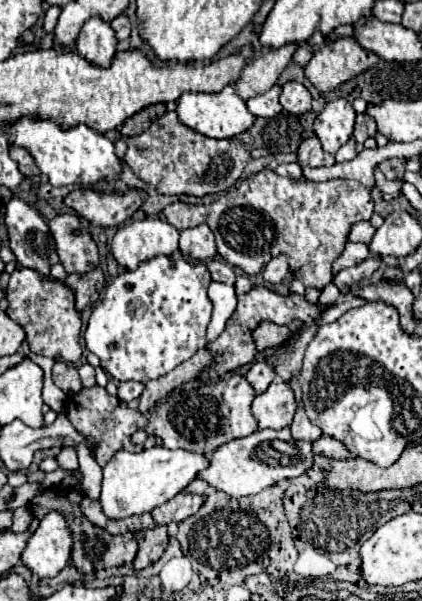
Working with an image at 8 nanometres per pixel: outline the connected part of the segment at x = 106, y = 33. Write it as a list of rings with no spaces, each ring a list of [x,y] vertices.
[[[90,18],[76,40],[76,52],[100,68],[110,66],[116,54],[116,36],[110,24],[102,18]]]

